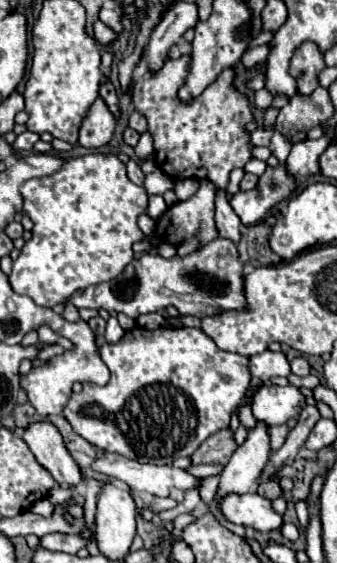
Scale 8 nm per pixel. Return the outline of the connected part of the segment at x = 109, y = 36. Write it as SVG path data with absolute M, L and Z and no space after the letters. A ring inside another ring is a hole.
M96 21L94 23L94 39L100 43L100 45L112 45L116 39L118 39L118 33L114 33L108 25L104 25L102 21Z

